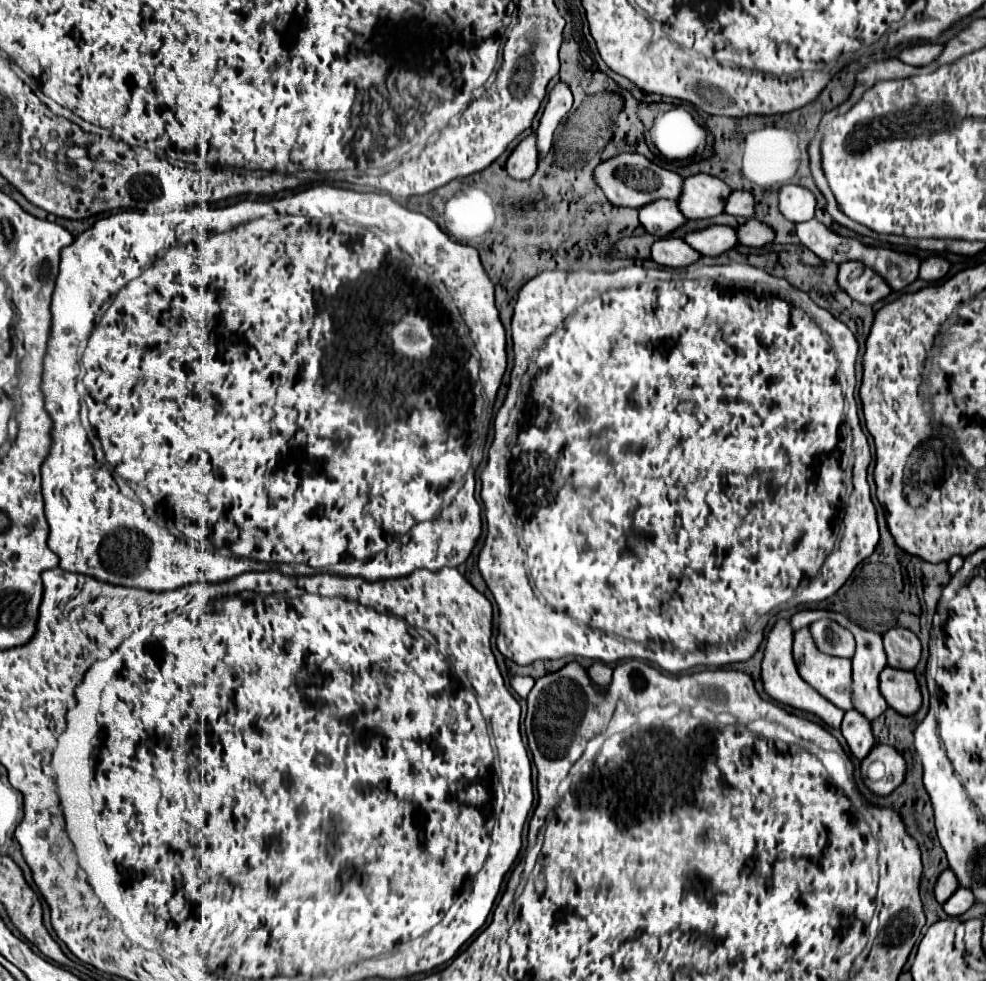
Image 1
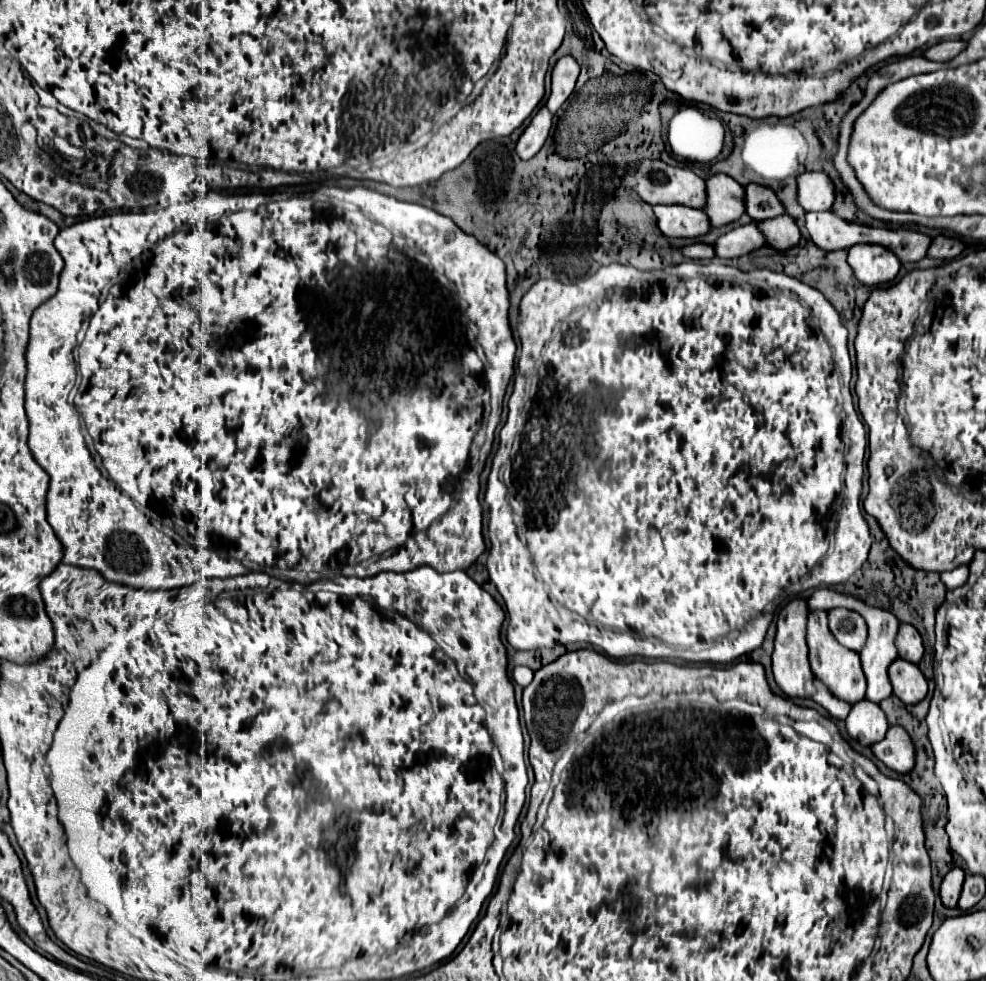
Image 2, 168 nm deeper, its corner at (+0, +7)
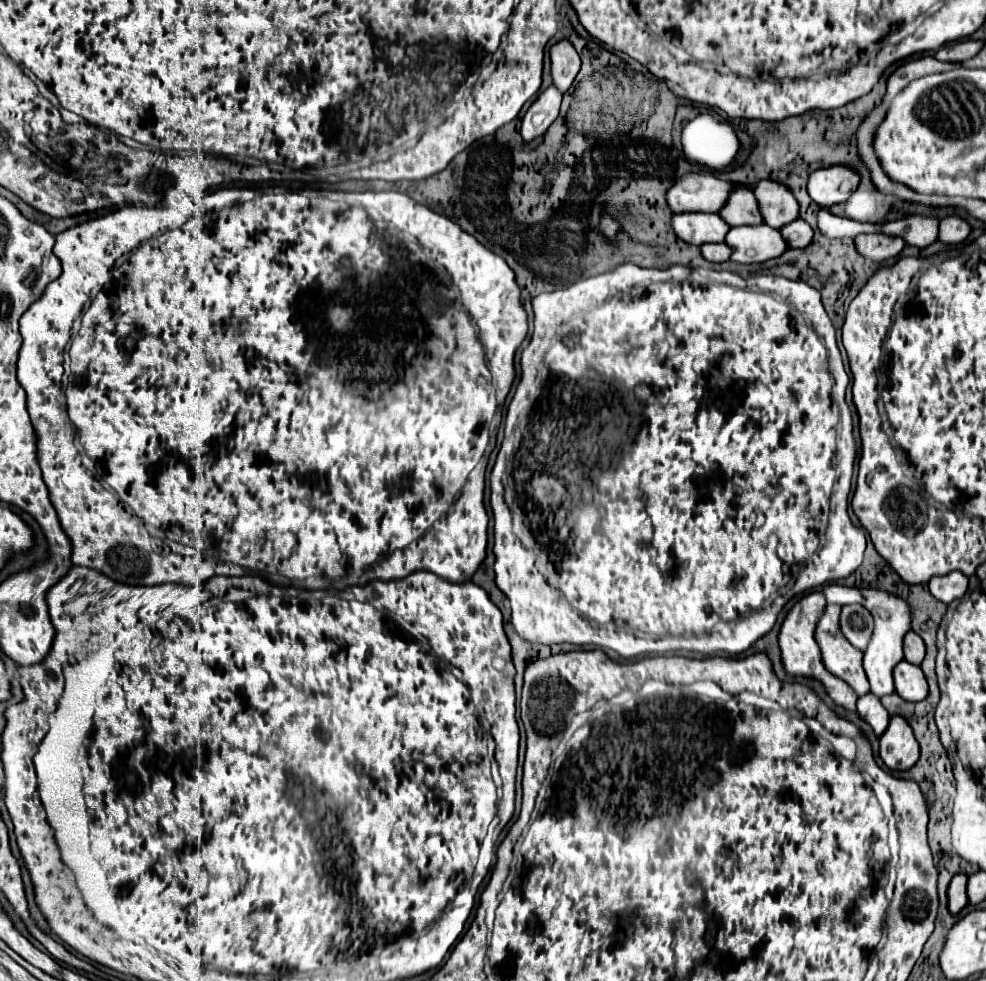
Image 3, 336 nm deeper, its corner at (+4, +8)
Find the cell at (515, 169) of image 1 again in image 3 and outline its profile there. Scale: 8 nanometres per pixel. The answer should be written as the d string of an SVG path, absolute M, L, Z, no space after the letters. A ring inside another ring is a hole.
M549 86L529 106L529 110L527 110L525 118L523 118L523 126L521 126L521 136L525 138L525 142L531 142L533 138L545 134L545 130L559 116L561 98L563 98L563 94L557 90L557 86Z

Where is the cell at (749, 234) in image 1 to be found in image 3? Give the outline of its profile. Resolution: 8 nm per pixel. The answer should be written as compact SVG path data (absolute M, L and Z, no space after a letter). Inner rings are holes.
M797 218L795 222L783 226L781 234L783 234L783 238L787 240L787 244L791 248L807 248L811 244L811 240L813 240L815 230L805 220Z

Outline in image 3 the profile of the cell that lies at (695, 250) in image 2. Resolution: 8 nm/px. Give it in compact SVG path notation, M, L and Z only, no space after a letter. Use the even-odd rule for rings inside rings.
M723 242L721 244L703 244L701 252L709 262L727 262L731 256L731 248Z

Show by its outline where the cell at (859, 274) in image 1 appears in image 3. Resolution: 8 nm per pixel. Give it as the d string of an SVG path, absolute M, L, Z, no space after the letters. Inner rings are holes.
M859 234L855 238L855 246L859 254L863 254L865 258L883 262L897 256L903 250L905 240L899 236L889 236L889 234Z

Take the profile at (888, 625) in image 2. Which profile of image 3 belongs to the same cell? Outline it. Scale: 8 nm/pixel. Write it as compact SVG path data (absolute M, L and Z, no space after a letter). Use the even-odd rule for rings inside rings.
M827 584L823 586L823 592L827 596L827 602L833 604L863 604L875 618L875 630L871 636L871 642L863 656L863 666L867 672L867 678L871 682L871 692L881 696L893 694L893 668L903 660L903 636L911 630L911 608L909 602L903 596L877 590L877 588L851 588L841 584Z

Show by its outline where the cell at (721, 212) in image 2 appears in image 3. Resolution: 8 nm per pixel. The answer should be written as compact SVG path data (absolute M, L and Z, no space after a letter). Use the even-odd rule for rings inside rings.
M739 186L731 194L727 206L719 214L725 216L725 222L729 226L757 226L757 224L763 224L757 198L745 186Z

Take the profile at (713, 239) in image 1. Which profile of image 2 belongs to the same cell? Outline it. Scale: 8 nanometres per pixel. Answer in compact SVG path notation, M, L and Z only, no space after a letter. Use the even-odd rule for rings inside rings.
M753 221L749 225L741 225L741 227L735 227L723 235L719 235L715 241L715 253L717 253L717 257L733 259L733 257L747 255L749 251L753 251L761 245L765 245L765 239L757 231L757 223Z

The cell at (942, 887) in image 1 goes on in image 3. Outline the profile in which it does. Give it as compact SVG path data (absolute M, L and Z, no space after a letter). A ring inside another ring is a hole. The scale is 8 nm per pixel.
M957 874L957 878L951 880L947 894L949 894L949 912L959 914L969 902L967 900L967 876Z

